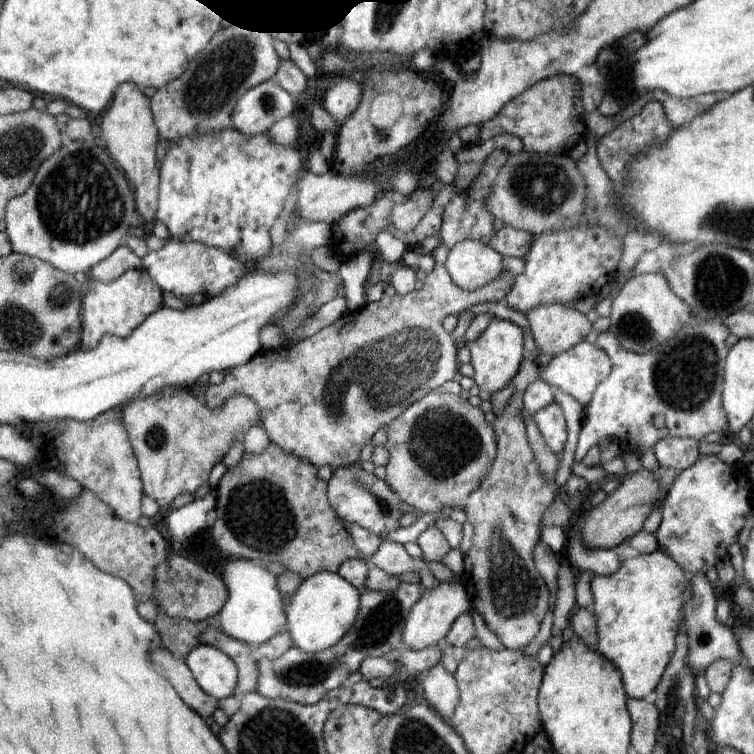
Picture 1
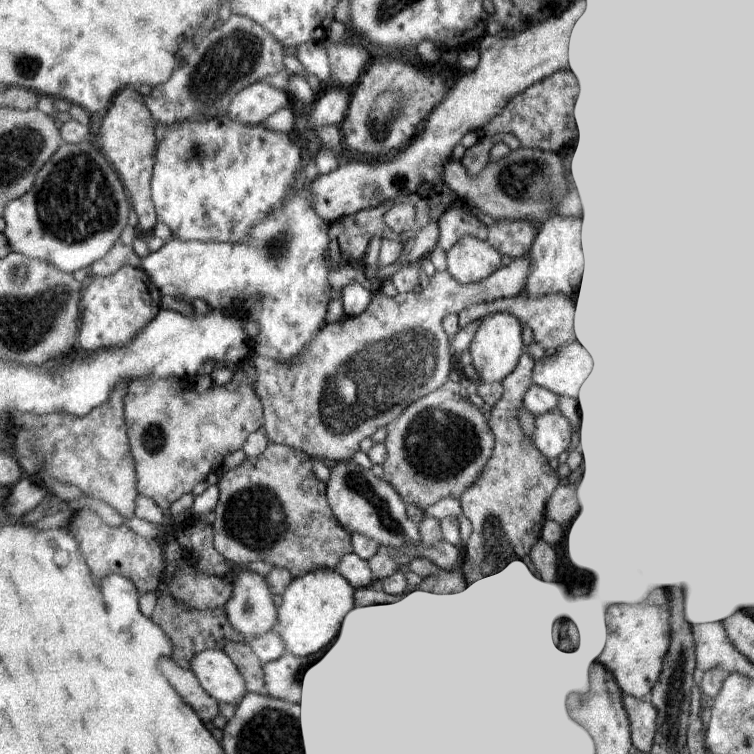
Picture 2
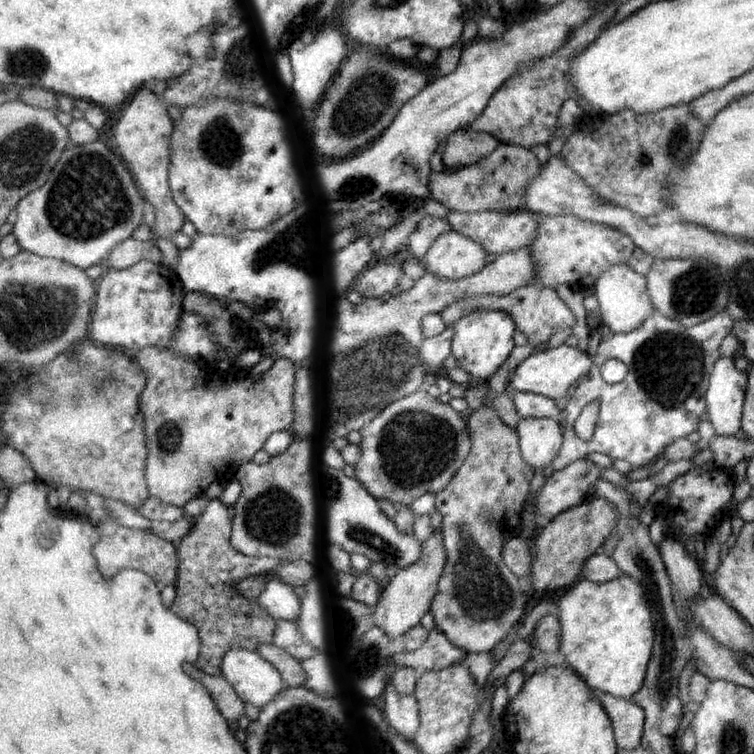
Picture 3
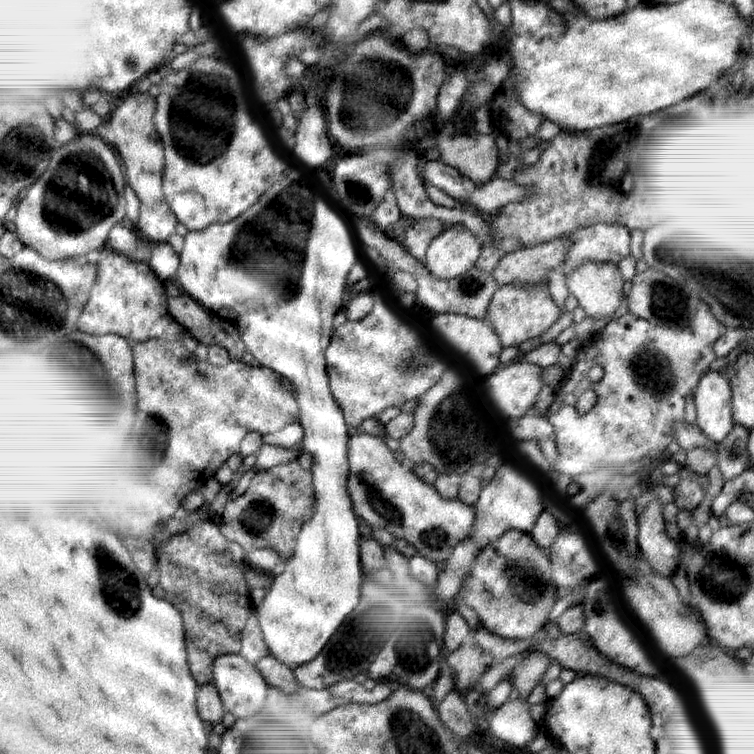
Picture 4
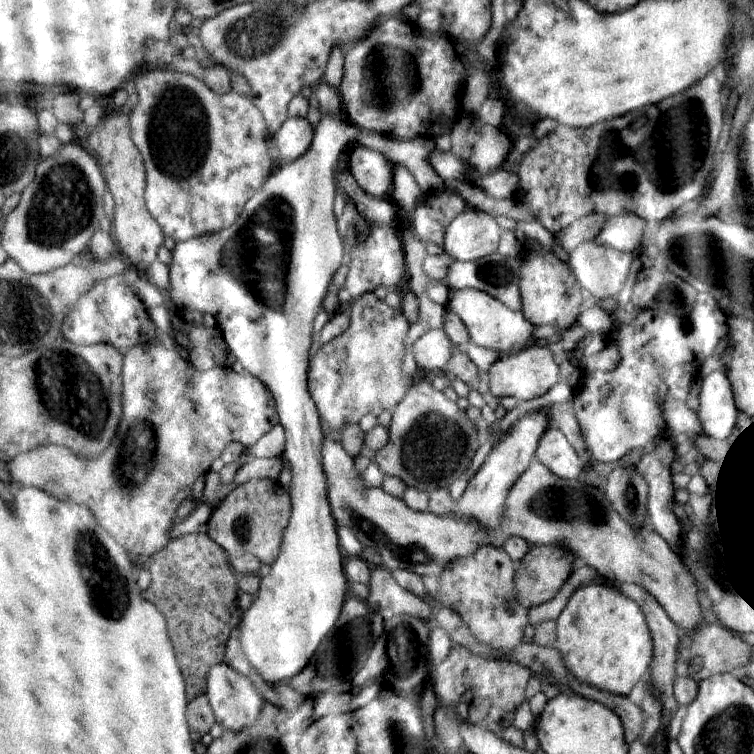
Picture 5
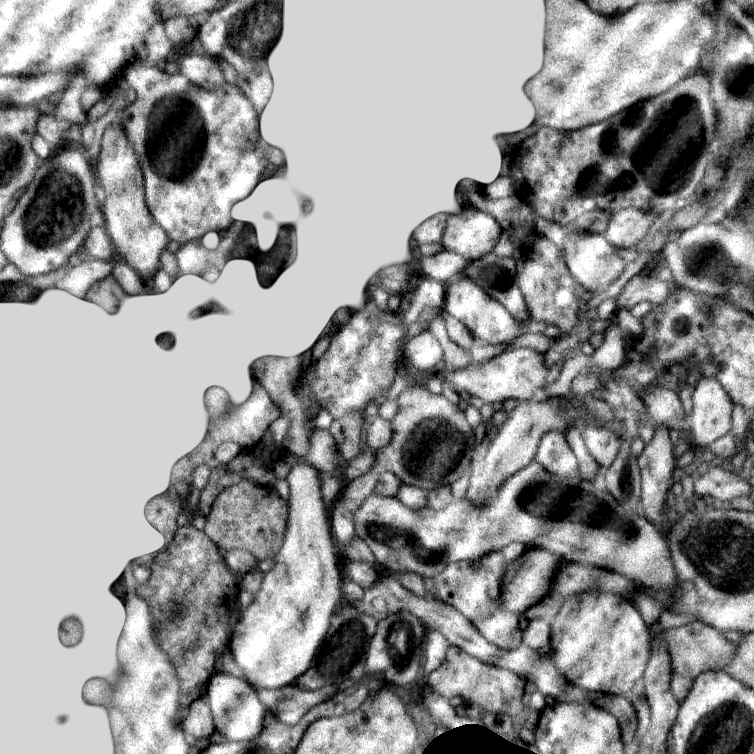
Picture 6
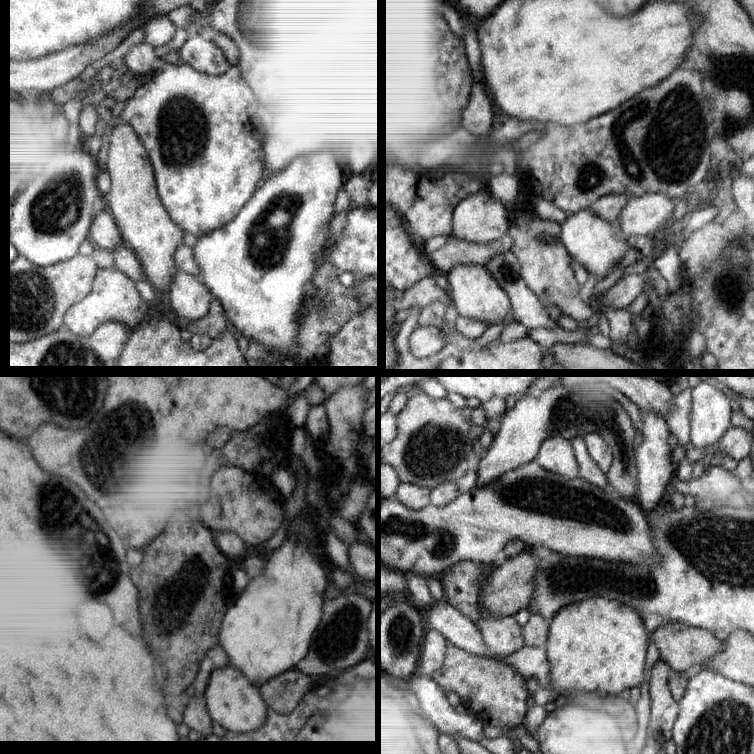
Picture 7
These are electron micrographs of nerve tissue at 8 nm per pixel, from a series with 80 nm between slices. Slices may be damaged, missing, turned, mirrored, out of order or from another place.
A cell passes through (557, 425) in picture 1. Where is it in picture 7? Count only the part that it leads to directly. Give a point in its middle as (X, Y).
(556, 454)

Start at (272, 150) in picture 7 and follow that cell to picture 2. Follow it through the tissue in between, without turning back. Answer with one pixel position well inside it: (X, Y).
(331, 108)

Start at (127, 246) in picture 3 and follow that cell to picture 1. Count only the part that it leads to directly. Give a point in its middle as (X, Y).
(123, 259)

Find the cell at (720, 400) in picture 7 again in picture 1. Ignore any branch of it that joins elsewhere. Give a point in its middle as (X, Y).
(745, 370)

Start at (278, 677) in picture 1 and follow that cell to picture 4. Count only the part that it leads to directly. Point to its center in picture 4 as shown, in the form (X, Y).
(357, 641)

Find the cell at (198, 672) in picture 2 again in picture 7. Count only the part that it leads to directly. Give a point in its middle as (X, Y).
(236, 704)

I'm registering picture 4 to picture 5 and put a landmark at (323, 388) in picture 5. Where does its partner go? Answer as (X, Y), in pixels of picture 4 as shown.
(341, 376)

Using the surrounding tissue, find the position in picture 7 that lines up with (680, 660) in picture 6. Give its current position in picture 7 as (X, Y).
(683, 660)

